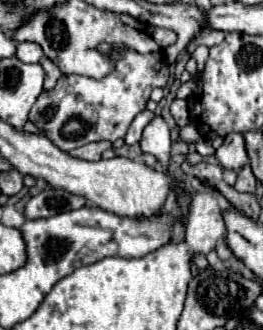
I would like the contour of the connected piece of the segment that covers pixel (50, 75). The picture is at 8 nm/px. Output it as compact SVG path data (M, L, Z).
M43 57L39 63L41 63L43 69L45 69L45 85L43 85L43 89L45 89L45 91L51 91L53 85L57 83L57 79L61 77L61 71L59 71L59 67L57 67L53 61L49 61L47 57Z

